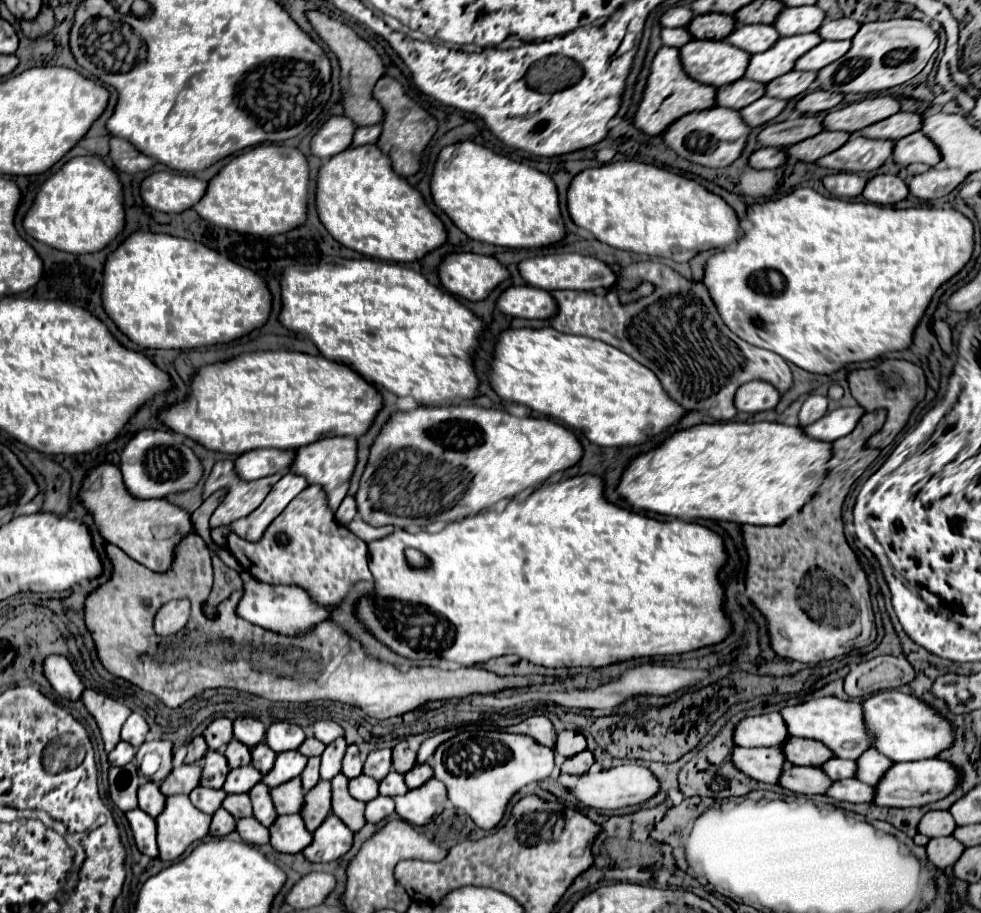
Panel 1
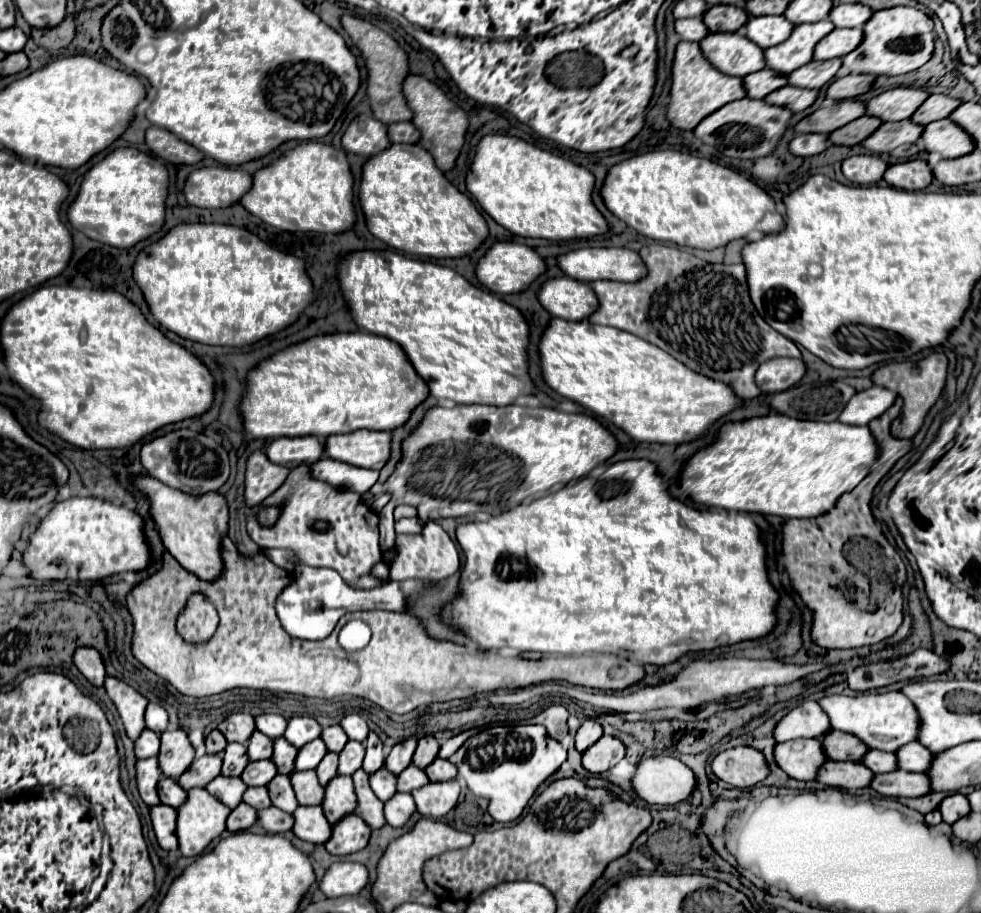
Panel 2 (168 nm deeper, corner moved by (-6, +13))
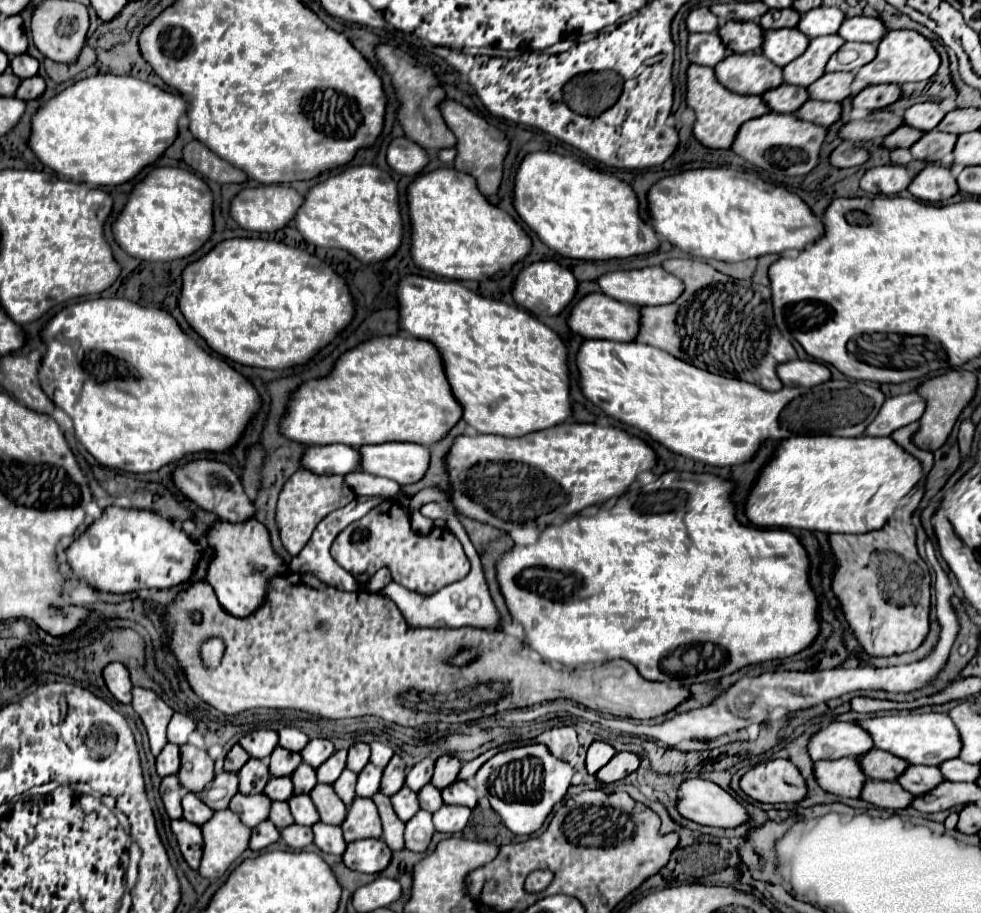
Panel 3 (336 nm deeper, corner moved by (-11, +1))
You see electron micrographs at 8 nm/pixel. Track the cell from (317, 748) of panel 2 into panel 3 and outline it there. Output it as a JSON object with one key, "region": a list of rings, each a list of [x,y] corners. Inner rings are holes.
{"region":[[[337,750],[331,760],[327,760],[325,764],[321,764],[317,768],[317,776],[319,776],[319,782],[323,784],[333,784],[341,772],[345,770],[345,764],[347,764],[347,750]]]}

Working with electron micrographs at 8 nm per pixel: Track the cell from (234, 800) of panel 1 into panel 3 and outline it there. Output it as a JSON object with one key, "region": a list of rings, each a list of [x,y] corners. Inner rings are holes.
{"region":[[[273,802],[269,820],[271,820],[279,830],[283,830],[283,828],[295,824],[295,820],[293,820],[293,816],[291,816],[291,810],[289,810],[289,804],[287,804],[287,802]]]}

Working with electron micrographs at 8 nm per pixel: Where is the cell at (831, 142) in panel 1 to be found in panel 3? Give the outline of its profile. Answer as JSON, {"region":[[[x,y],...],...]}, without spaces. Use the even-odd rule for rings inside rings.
{"region":[[[903,126],[903,128],[897,128],[891,136],[887,136],[887,140],[883,140],[883,146],[889,148],[889,150],[895,150],[895,148],[911,148],[915,144],[915,140],[921,140],[923,138],[923,130],[917,130],[917,128],[911,128],[911,126]]]}

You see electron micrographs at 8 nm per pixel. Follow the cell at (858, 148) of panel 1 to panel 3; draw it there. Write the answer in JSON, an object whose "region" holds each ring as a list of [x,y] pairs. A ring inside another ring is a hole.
{"region":[[[931,130],[923,136],[923,140],[919,140],[915,146],[911,146],[911,154],[917,160],[931,160],[937,162],[943,156],[951,154],[955,148],[957,136],[955,134],[947,134],[947,132],[939,132],[939,130]]]}

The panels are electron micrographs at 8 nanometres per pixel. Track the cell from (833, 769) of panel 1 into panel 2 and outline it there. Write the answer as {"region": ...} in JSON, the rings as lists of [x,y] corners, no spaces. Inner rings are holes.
{"region":[[[870,750],[862,756],[860,764],[864,764],[866,768],[870,768],[874,774],[882,774],[882,772],[894,772],[894,754],[890,752],[882,752],[882,750]]]}

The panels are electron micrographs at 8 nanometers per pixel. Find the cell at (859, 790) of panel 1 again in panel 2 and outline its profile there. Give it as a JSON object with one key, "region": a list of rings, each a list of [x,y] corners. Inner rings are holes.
{"region":[[[902,770],[888,772],[888,774],[874,774],[874,778],[870,780],[870,788],[882,796],[894,796],[894,798],[898,796],[916,798],[930,792],[926,774],[902,772]]]}

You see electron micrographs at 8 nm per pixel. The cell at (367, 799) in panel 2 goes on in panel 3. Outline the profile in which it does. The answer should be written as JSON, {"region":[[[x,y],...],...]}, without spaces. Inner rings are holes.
{"region":[[[381,792],[373,796],[373,802],[377,804],[379,808],[379,816],[381,816],[381,822],[383,822],[383,840],[387,842],[387,846],[391,850],[405,850],[405,840],[403,840],[403,832],[405,832],[405,824],[397,818],[395,810],[393,810],[393,804],[391,804],[391,798],[389,796],[383,796]]]}

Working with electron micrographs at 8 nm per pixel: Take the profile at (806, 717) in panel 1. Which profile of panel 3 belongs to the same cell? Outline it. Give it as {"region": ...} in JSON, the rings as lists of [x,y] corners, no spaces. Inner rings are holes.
{"region":[[[909,712],[905,716],[883,716],[883,718],[869,718],[863,720],[861,726],[871,732],[875,746],[879,750],[895,752],[895,756],[903,756],[903,760],[911,760],[911,764],[925,764],[925,766],[937,766],[945,760],[957,758],[961,752],[961,736],[955,728],[953,720],[947,714],[921,714],[921,712]]]}

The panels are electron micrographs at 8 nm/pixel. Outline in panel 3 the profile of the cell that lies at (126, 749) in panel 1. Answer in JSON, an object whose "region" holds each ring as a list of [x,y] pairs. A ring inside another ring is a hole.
{"region":[[[167,744],[167,748],[163,748],[163,752],[157,756],[157,772],[161,778],[177,774],[179,772],[179,746],[177,744]]]}

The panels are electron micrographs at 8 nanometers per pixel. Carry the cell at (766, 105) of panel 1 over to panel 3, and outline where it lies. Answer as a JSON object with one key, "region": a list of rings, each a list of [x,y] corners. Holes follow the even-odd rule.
{"region":[[[807,100],[799,112],[795,112],[797,118],[809,120],[815,124],[831,126],[841,118],[841,104],[839,102],[819,102],[819,100]]]}

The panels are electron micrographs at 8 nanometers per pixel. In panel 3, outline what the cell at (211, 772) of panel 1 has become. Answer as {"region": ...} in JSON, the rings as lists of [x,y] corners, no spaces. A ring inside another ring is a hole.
{"region":[[[251,758],[239,770],[239,792],[241,794],[261,794],[271,778],[273,776],[269,774],[269,760]]]}

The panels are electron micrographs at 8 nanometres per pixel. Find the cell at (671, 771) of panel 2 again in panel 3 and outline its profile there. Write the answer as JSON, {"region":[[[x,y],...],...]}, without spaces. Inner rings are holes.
{"region":[[[703,778],[685,780],[679,786],[679,812],[703,826],[737,828],[749,822],[749,812],[737,798]]]}

